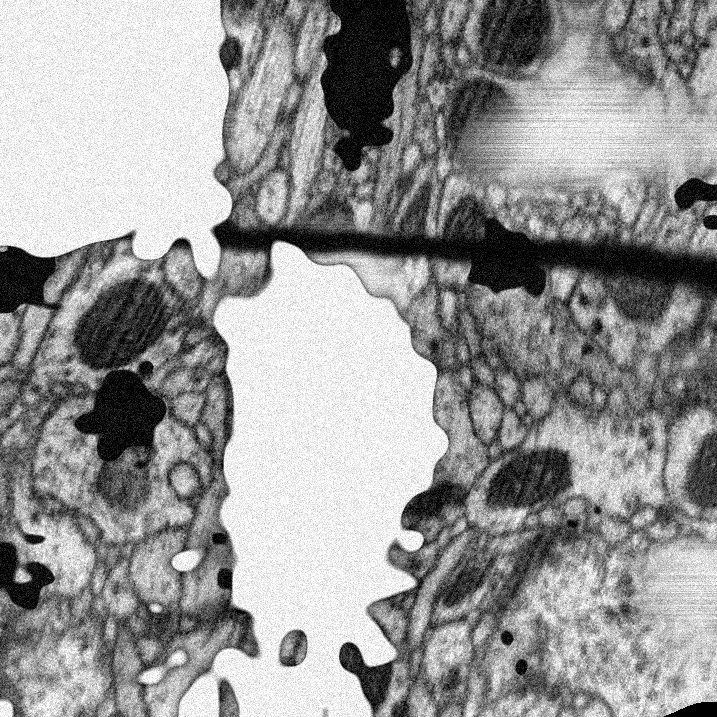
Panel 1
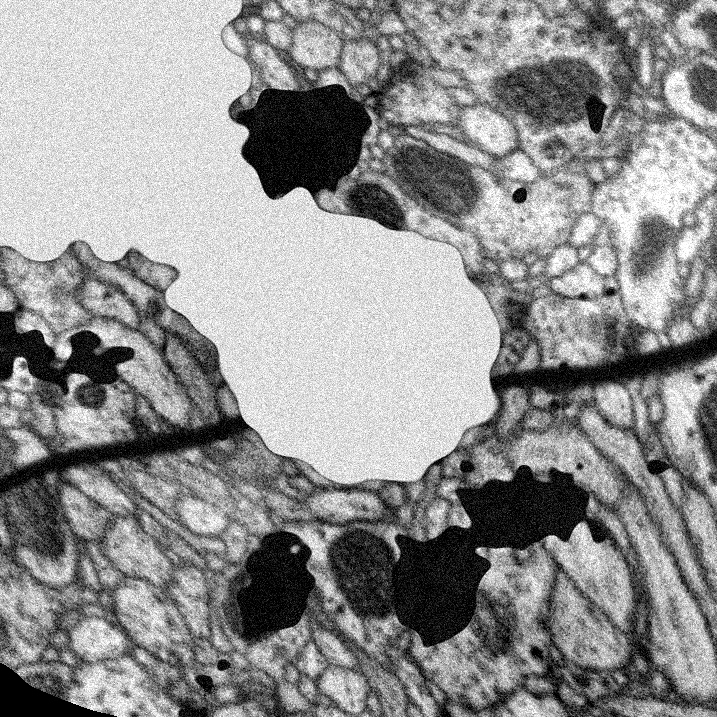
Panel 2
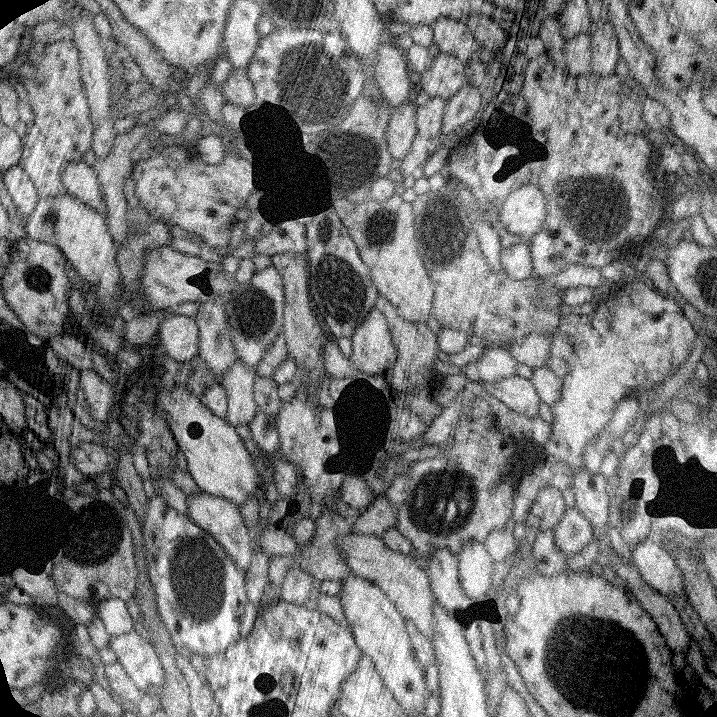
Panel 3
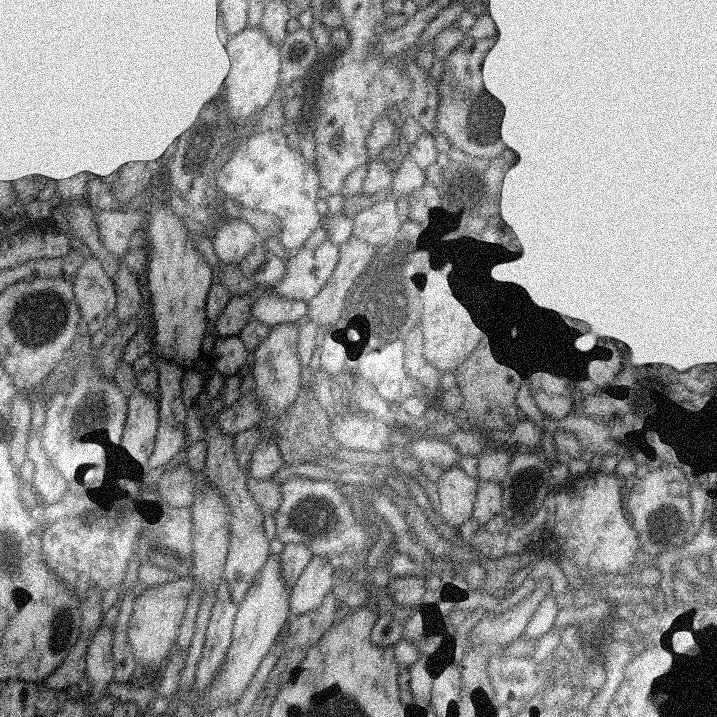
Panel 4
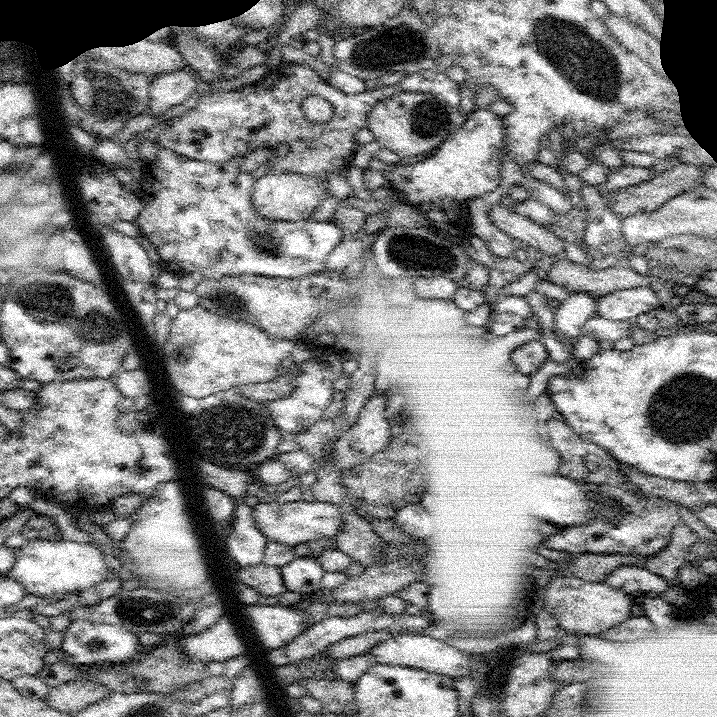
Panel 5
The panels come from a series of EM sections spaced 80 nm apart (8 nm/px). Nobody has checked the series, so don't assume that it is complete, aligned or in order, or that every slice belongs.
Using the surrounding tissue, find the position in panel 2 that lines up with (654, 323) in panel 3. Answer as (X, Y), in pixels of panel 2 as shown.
(672, 154)

